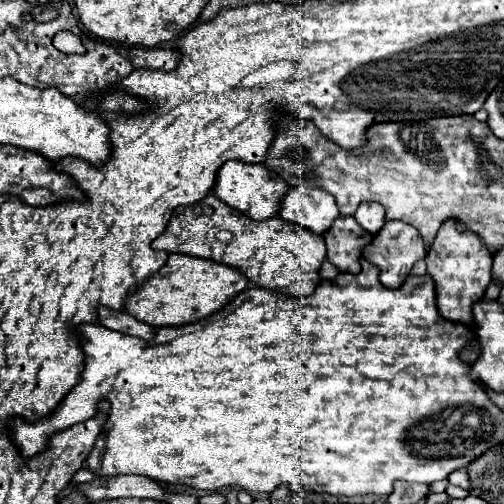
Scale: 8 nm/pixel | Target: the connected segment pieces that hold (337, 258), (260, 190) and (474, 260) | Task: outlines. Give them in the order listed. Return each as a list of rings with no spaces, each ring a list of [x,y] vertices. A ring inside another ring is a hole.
[[[339,216],[333,222],[333,226],[323,234],[323,238],[325,238],[325,244],[327,244],[327,260],[333,262],[341,272],[349,272],[349,274],[357,274],[359,272],[359,268],[361,268],[359,260],[363,258],[363,248],[373,242],[373,236],[369,232],[365,232],[355,222],[353,216]]]
[[[229,160],[223,164],[223,168],[217,174],[217,184],[213,188],[215,196],[223,200],[227,206],[243,212],[245,216],[253,220],[267,220],[279,214],[281,200],[287,192],[285,180],[281,176],[275,176],[275,172],[267,170],[265,164],[243,164],[237,160]]]
[[[447,220],[439,228],[437,238],[425,256],[425,262],[427,262],[427,274],[435,282],[439,314],[445,320],[473,328],[475,324],[471,308],[477,300],[483,298],[487,286],[491,284],[491,264],[493,264],[493,256],[483,246],[481,238],[475,236],[473,232],[459,232],[455,220]]]

